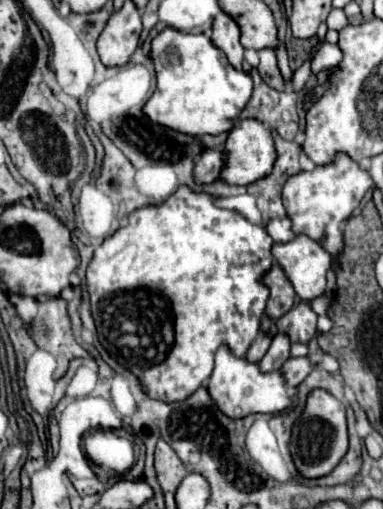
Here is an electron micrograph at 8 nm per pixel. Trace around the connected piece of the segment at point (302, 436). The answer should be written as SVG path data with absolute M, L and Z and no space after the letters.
M322 389L312 391L308 395L308 403L306 403L306 409L302 411L300 421L292 429L290 451L292 451L292 457L294 457L298 471L304 477L316 479L316 477L328 475L348 451L348 431L346 431L344 405Z

